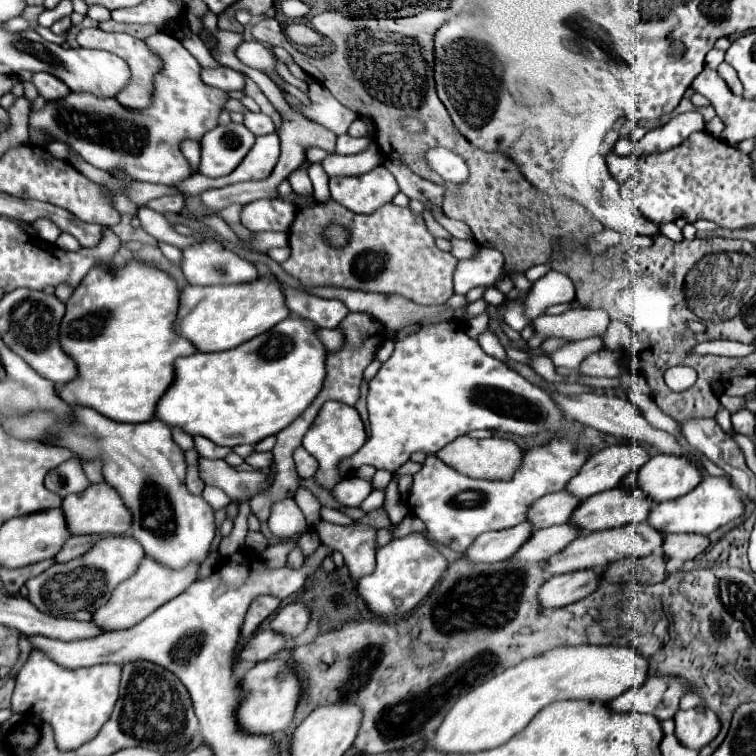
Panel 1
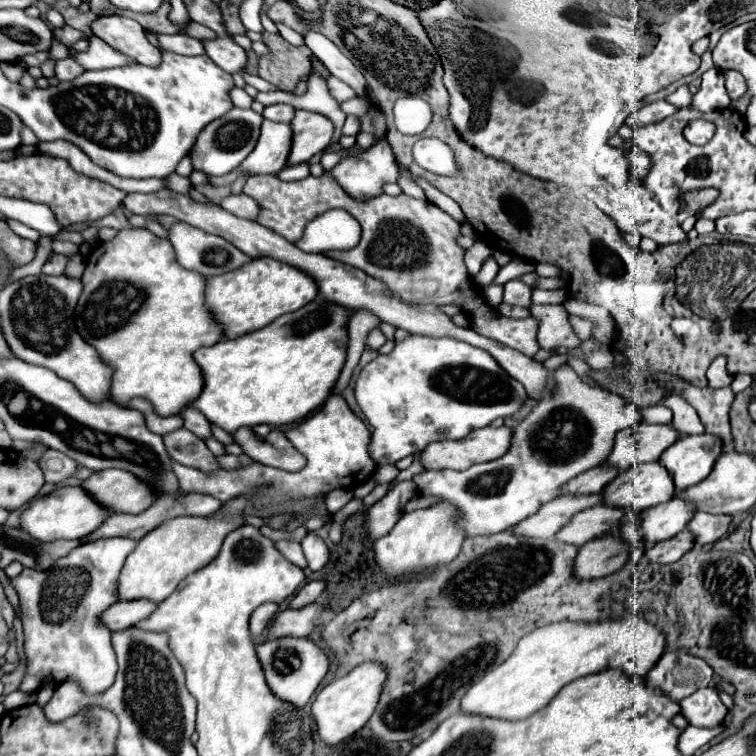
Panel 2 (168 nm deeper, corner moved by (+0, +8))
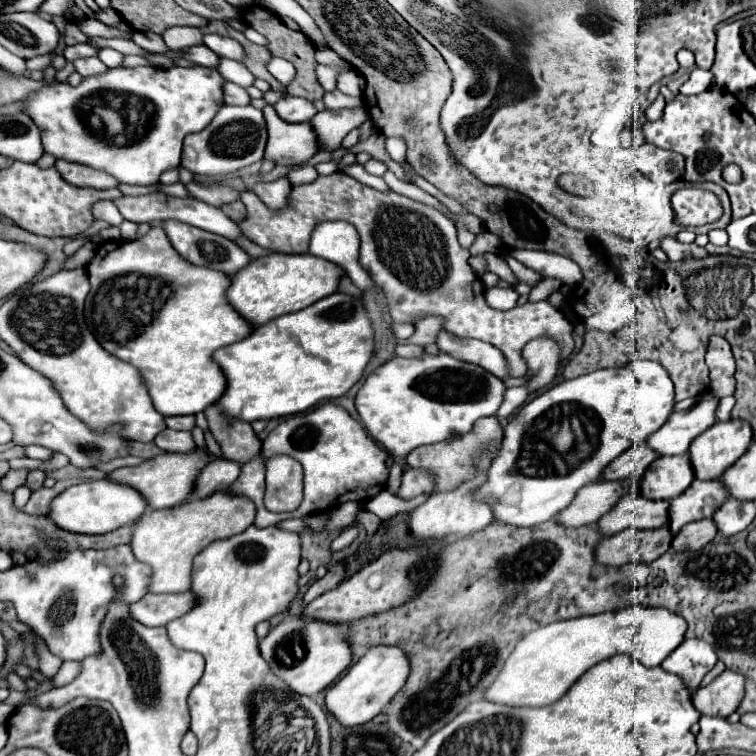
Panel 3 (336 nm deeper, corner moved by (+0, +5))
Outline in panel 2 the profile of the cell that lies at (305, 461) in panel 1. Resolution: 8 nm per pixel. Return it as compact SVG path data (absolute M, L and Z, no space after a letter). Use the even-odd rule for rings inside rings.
M242 427L234 439L256 463L284 471L300 471L306 465L306 457L286 439L284 433L276 429L272 429L272 433L262 439L252 429Z

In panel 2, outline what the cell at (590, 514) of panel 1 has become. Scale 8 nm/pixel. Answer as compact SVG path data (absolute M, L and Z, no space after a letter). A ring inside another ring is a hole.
M660 463L634 465L602 489L602 503L632 511L646 511L666 503L674 495L674 483Z

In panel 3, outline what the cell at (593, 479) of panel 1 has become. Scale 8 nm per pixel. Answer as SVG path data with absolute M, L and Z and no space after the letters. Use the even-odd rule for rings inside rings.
M718 398L702 400L694 408L672 414L672 418L656 434L652 434L646 444L652 446L652 450L656 450L660 456L688 452L692 440L716 424L718 402Z

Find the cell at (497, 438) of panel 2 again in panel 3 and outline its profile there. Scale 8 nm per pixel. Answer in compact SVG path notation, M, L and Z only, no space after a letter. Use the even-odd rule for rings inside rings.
M496 416L480 418L468 434L458 434L456 438L448 438L448 440L438 442L438 444L414 448L406 456L406 462L412 468L424 468L424 470L428 468L434 474L434 478L436 478L436 490L450 490L456 484L460 484L462 480L472 478L472 474L474 474L472 464L474 464L474 458L482 454L482 446L492 442L492 440L498 440L500 436L502 436L502 428L500 428Z

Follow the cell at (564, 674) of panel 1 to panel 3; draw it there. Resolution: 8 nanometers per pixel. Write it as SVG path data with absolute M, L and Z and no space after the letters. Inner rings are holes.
M642 604L540 626L516 644L496 682L484 692L484 698L508 706L548 706L560 700L586 670L614 654L628 652L648 668L660 666L660 662L682 644L686 630L688 622L684 622L682 616L668 608Z

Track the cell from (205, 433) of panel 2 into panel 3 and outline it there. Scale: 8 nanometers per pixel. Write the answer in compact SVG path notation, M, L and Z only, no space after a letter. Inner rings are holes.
M166 416L164 422L172 430L192 430L196 426L194 416Z

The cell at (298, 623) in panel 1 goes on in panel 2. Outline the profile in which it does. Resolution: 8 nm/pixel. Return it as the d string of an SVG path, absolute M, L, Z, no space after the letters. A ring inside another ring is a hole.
M310 581L310 583L306 583L306 585L292 597L290 609L298 609L298 607L306 607L306 605L314 603L314 601L320 597L320 593L324 591L324 587L326 587L324 581Z

